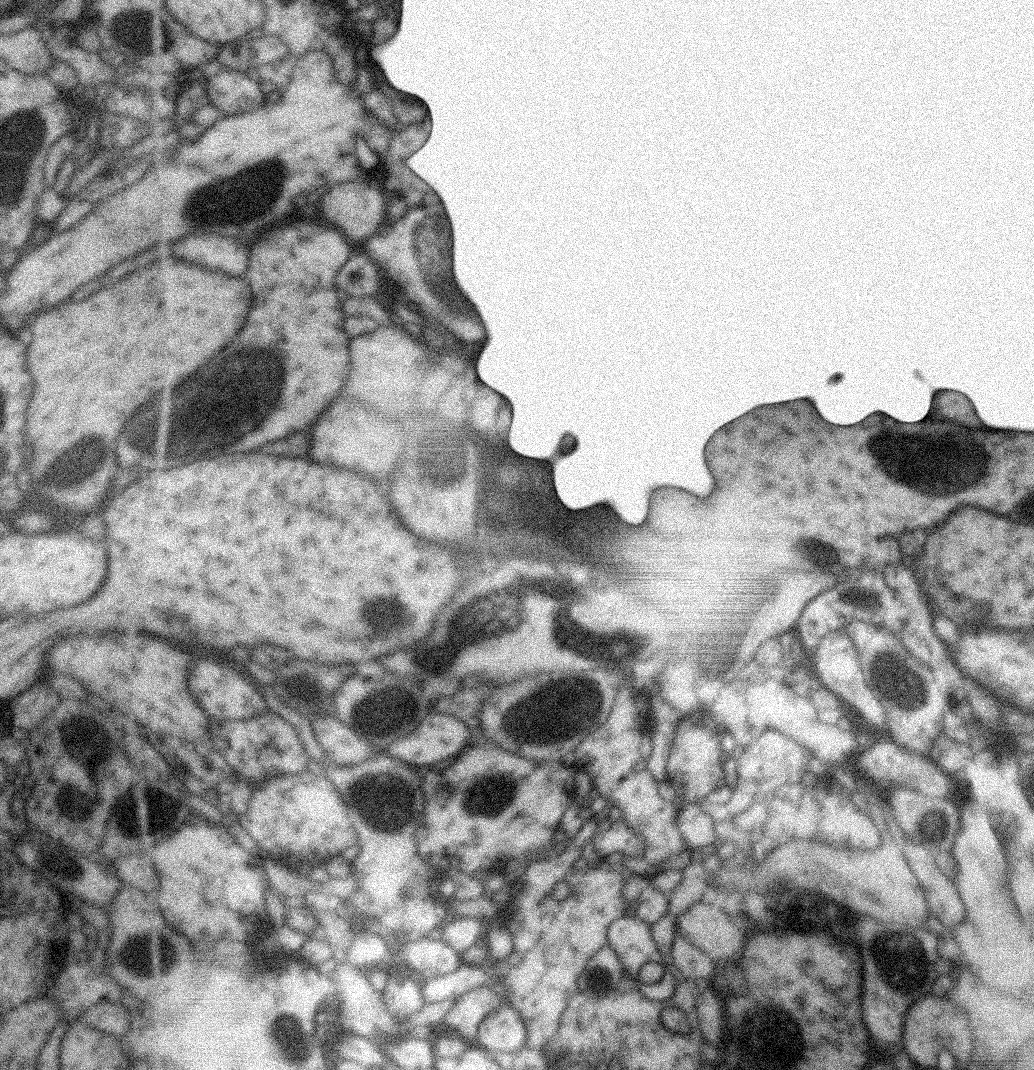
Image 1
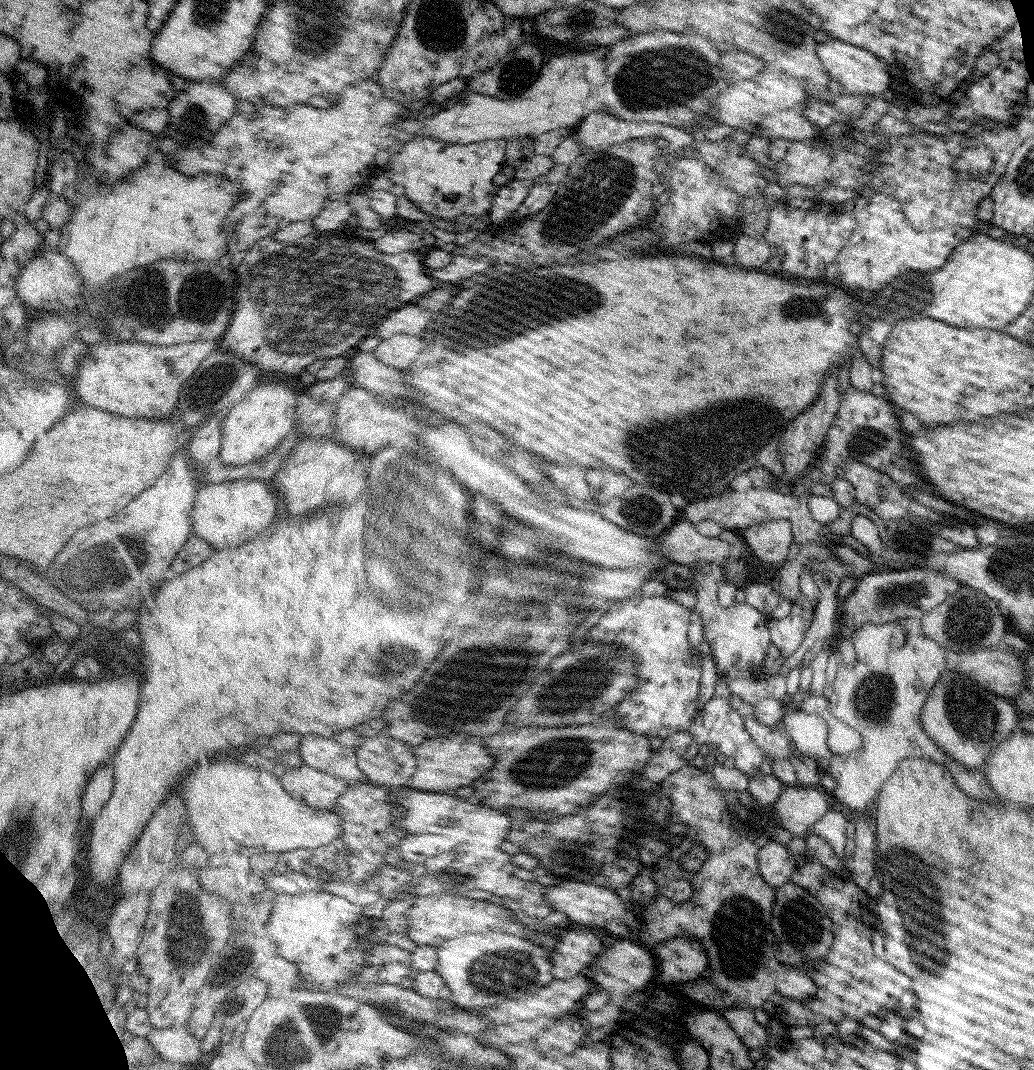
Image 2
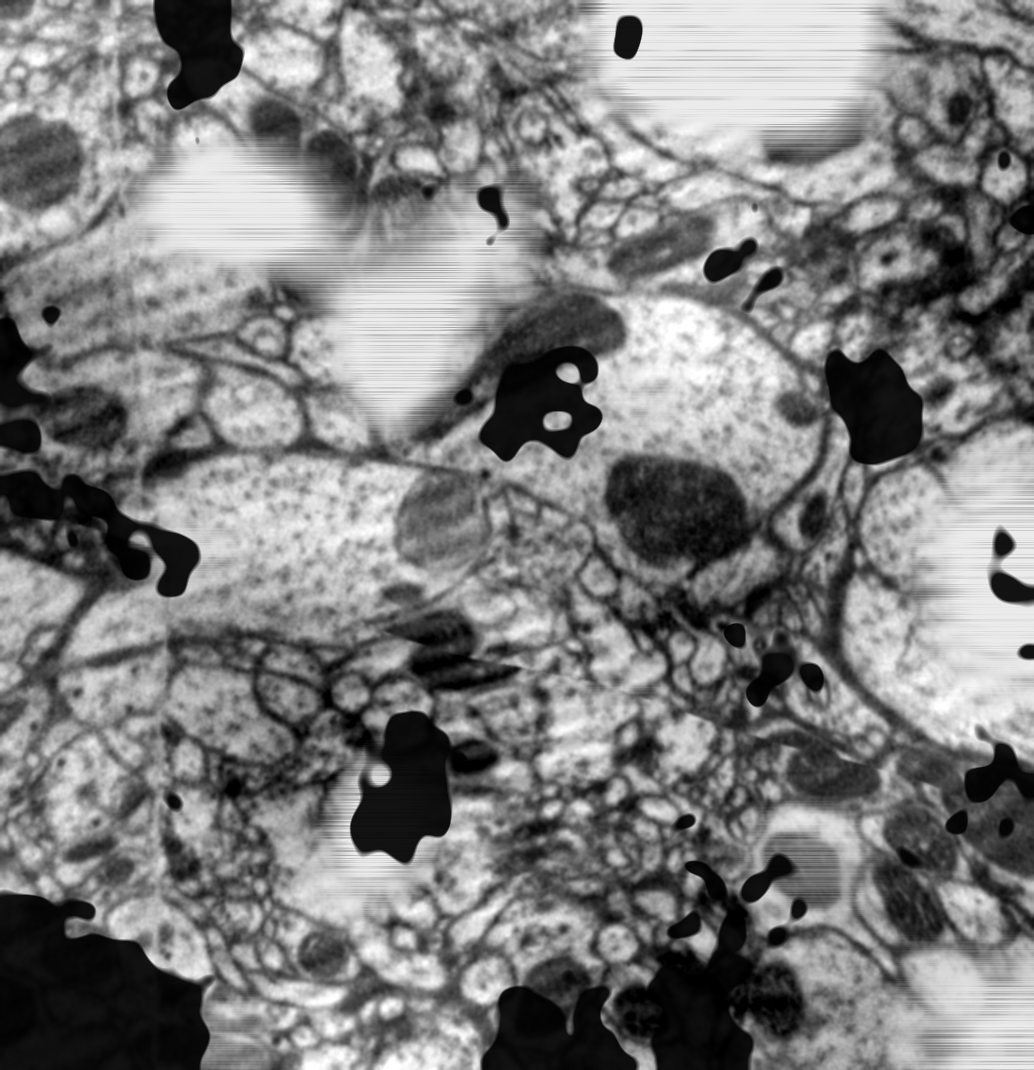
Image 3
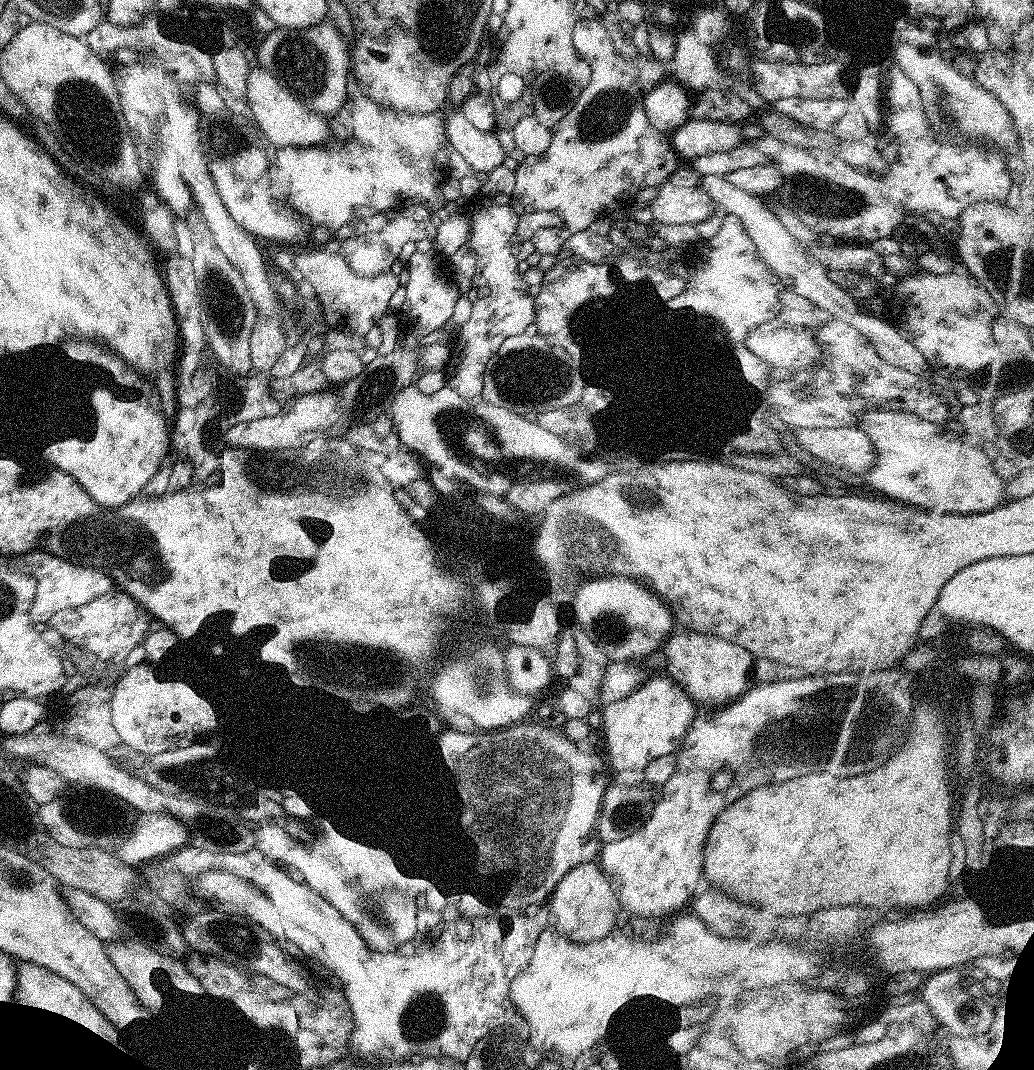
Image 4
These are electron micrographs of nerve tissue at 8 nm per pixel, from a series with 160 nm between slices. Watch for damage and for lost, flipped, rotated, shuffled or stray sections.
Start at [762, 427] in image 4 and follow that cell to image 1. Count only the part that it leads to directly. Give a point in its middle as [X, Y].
[345, 748]

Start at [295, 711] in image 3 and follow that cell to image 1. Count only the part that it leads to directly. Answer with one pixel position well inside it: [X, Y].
[225, 694]

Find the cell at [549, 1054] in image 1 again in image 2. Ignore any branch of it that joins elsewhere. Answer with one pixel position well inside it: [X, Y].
[853, 982]

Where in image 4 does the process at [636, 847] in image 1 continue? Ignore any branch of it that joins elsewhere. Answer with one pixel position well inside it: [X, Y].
[527, 224]

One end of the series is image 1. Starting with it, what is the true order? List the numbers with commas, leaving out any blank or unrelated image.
1, 4, 2, 3

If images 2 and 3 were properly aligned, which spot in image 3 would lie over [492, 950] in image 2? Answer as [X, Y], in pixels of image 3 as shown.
[324, 931]

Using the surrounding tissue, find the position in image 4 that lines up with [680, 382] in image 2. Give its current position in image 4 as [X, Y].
[299, 550]

